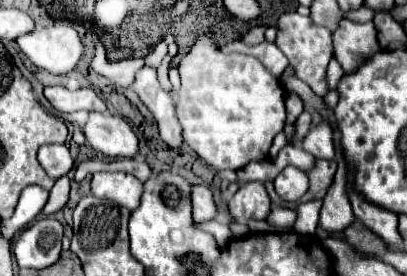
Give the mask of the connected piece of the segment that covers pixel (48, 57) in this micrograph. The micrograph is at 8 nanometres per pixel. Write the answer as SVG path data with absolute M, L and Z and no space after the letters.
M53 25L35 29L17 39L29 61L53 75L71 73L83 57L83 43L71 25Z

